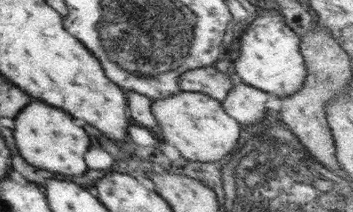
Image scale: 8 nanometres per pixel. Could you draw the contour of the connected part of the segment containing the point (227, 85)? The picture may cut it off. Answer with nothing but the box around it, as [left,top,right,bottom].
[179,65,235,102]

